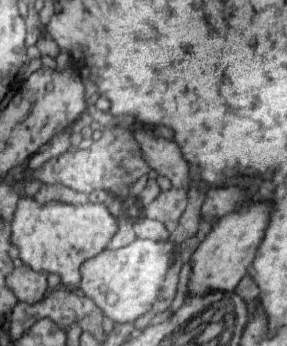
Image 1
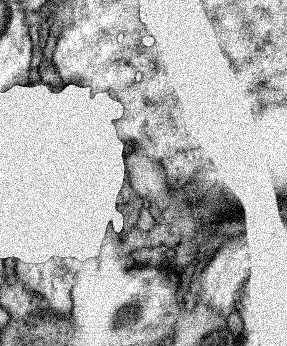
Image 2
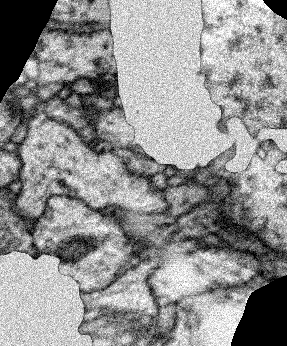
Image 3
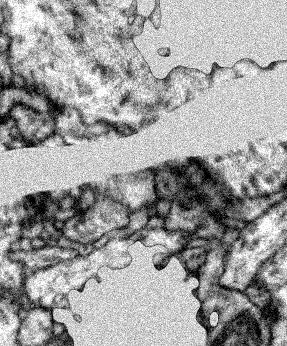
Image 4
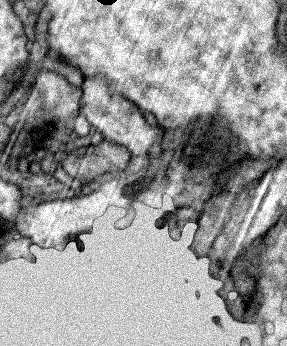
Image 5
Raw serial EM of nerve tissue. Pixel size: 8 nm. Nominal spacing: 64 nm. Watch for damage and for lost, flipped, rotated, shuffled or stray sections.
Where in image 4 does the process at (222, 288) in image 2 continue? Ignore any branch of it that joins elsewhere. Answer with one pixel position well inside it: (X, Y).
(262, 239)

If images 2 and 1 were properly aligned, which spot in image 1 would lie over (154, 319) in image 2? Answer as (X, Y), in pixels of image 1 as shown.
(150, 294)

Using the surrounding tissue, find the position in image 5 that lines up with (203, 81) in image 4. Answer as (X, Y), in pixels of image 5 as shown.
(237, 102)

